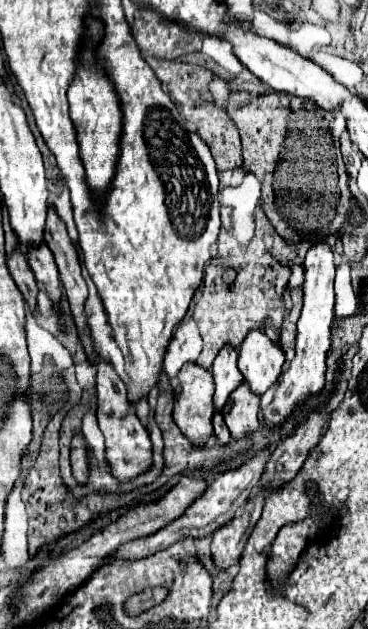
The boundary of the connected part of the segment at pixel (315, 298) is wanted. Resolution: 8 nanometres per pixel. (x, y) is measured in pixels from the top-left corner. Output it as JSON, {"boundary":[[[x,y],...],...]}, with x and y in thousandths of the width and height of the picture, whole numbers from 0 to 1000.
{"boundary":[[[864,382],[842,391],[826,429],[826,490],[810,509],[810,534],[804,534],[804,566],[772,595],[772,604],[728,649],[712,649],[717,671],[728,677],[766,674],[793,652],[821,642],[842,626],[864,626],[880,617],[880,591],[886,591],[886,560],[897,553],[897,518],[908,509],[908,404],[891,385]]]}

